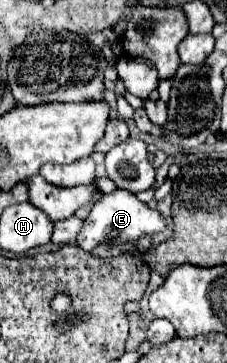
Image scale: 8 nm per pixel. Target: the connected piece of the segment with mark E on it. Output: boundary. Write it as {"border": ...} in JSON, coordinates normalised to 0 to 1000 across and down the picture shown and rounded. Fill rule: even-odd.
{"border":[[[511,521],[511,526],[476,532],[476,537],[449,537],[449,548],[405,565],[405,581],[396,581],[388,603],[370,609],[361,642],[344,647],[344,675],[370,691],[414,691],[423,680],[485,675],[502,664],[590,669],[626,647],[678,647],[696,636],[722,636],[731,625],[740,625],[731,598],[705,581],[661,576],[643,559],[608,554],[608,543],[590,532]]]}

